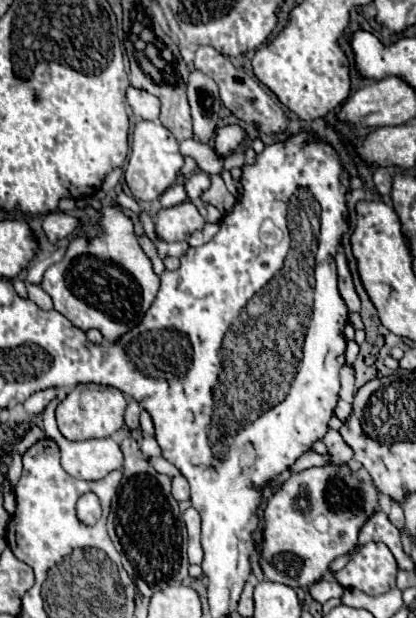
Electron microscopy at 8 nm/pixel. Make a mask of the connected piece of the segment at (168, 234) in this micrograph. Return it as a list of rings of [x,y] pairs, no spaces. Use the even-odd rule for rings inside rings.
[[[188,200],[182,204],[176,204],[172,208],[162,208],[154,220],[156,234],[164,242],[188,240],[190,232],[202,230],[204,224],[206,224],[206,220],[200,216],[198,208]]]

